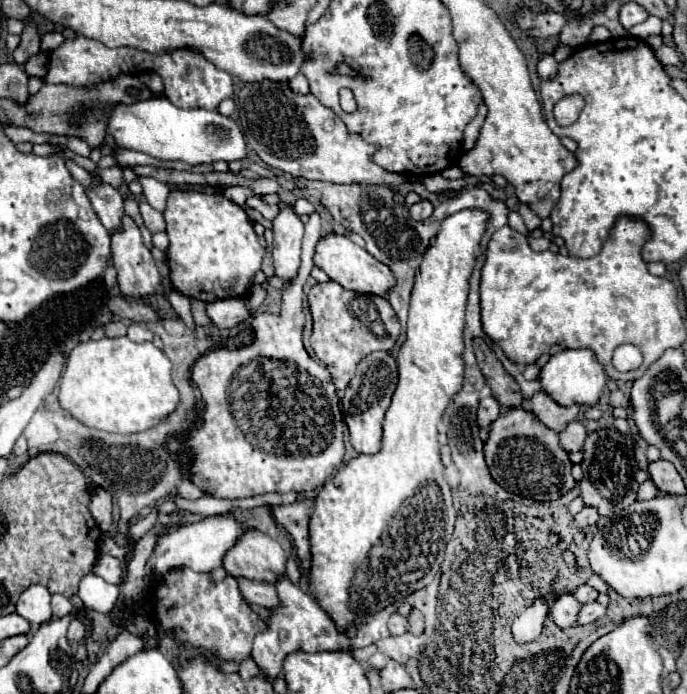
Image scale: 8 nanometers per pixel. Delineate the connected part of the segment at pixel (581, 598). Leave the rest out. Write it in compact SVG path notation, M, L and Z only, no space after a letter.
M580 585L580 587L576 589L574 597L578 599L578 603L580 603L580 605L584 605L584 603L592 603L592 601L596 601L598 593L596 593L592 587L588 587L588 585Z

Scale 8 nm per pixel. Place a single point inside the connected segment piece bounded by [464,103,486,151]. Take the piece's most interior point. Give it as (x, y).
(472, 131)

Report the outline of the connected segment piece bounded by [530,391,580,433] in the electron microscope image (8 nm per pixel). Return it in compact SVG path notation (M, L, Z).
M538 391L532 395L532 411L534 415L552 431L560 433L570 421L574 421L578 417L578 405L570 405L570 407L562 407L558 405L548 393Z

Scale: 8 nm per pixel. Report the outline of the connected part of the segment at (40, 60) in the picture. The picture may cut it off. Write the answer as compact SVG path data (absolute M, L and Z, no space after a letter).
M40 53L40 55L36 55L36 57L30 57L30 59L26 61L24 69L26 69L28 75L44 77L44 75L46 75L46 55Z

